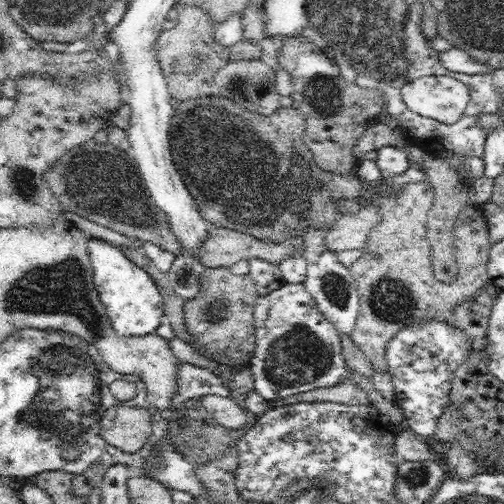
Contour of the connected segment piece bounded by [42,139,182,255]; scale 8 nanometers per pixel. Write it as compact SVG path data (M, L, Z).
M94 139L68 150L42 174L64 209L81 215L96 224L107 226L124 236L140 242L152 242L164 250L180 254L182 245L172 233L166 213L152 198L135 158L112 143L101 146Z

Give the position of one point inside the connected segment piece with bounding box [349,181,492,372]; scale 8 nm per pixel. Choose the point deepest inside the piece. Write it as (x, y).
(397, 288)

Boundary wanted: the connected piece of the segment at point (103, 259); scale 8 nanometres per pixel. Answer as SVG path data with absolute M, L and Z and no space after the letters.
M91 238L87 249L93 266L95 288L118 336L146 336L156 333L165 321L163 298L149 273L134 264L134 261L125 255L122 247L102 239Z

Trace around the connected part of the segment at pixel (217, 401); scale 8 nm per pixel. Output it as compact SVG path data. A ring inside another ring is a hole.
M207 394L201 403L220 425L233 430L245 427L247 411L231 397Z

